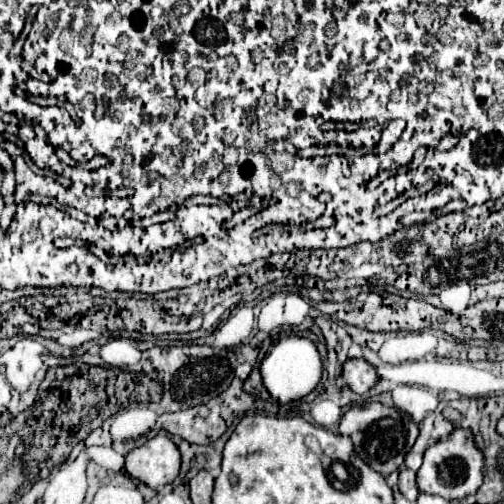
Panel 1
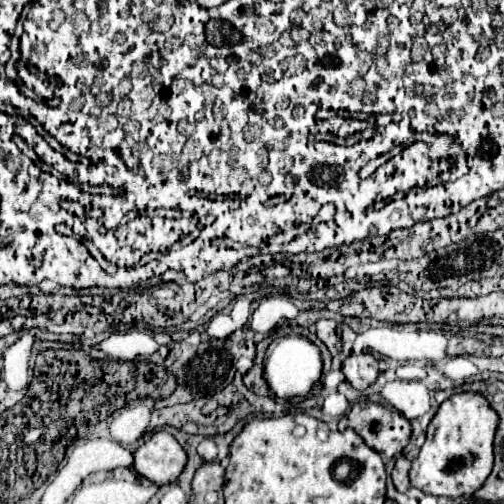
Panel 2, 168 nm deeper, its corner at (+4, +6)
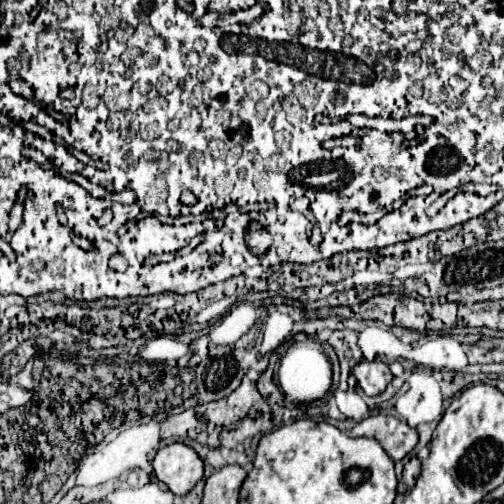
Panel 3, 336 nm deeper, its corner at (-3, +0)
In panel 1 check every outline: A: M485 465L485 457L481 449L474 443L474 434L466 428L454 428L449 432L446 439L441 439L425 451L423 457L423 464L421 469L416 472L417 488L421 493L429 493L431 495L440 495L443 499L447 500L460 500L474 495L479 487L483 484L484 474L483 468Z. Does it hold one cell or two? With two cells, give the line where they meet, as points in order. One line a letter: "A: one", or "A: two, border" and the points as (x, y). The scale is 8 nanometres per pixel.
A: one

